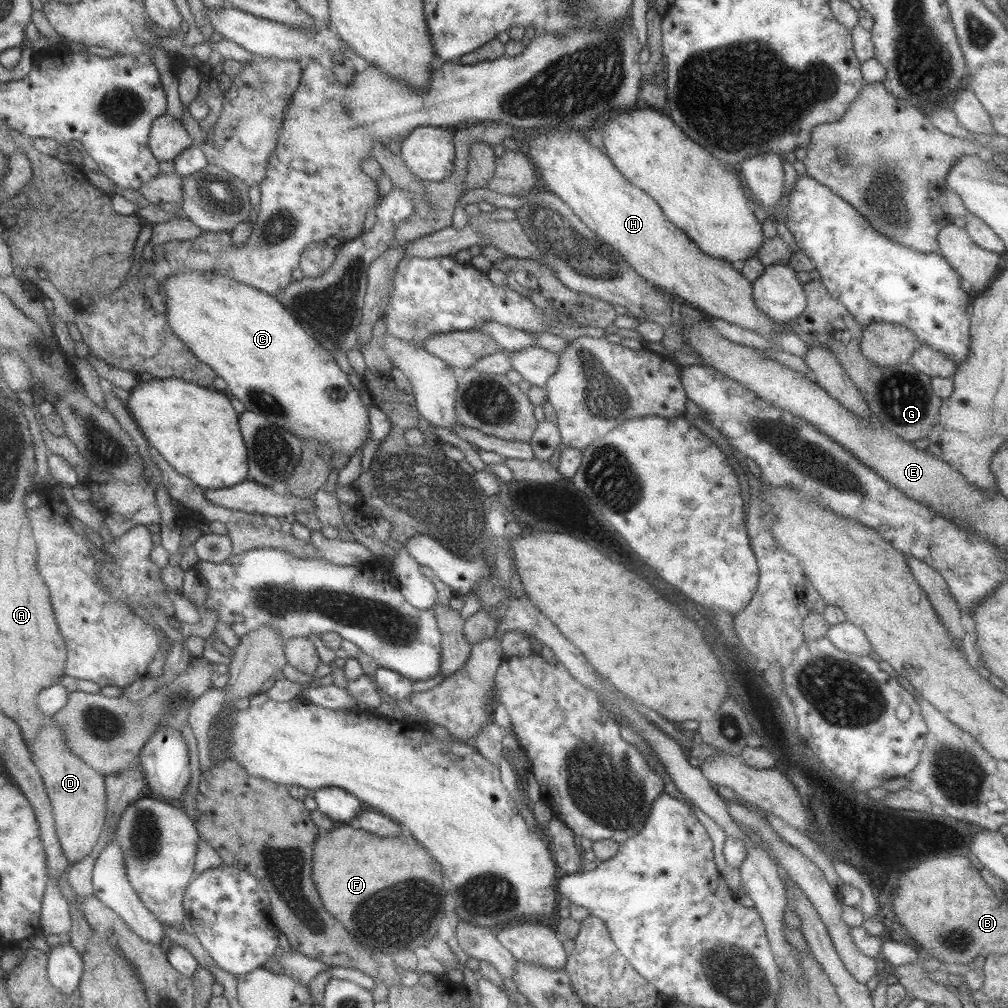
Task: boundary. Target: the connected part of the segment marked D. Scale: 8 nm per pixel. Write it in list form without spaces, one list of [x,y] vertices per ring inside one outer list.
[[[47,720],[32,741],[31,760],[42,778],[54,818],[59,846],[69,866],[79,863],[98,844],[106,817],[104,776],[87,766],[67,747],[57,725]]]

